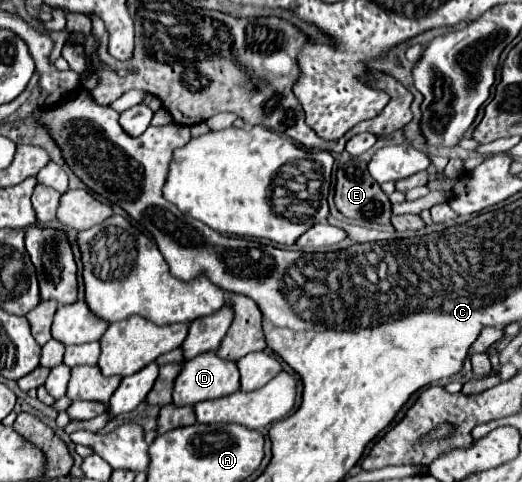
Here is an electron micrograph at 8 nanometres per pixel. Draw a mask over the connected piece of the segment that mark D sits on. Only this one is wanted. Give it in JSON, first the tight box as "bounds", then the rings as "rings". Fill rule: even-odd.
{"bounds":[174,351,240,405],"rings":[[[206,351],[188,359],[174,381],[174,405],[194,405],[198,401],[226,397],[240,389],[236,363],[220,359],[216,351]]]}

